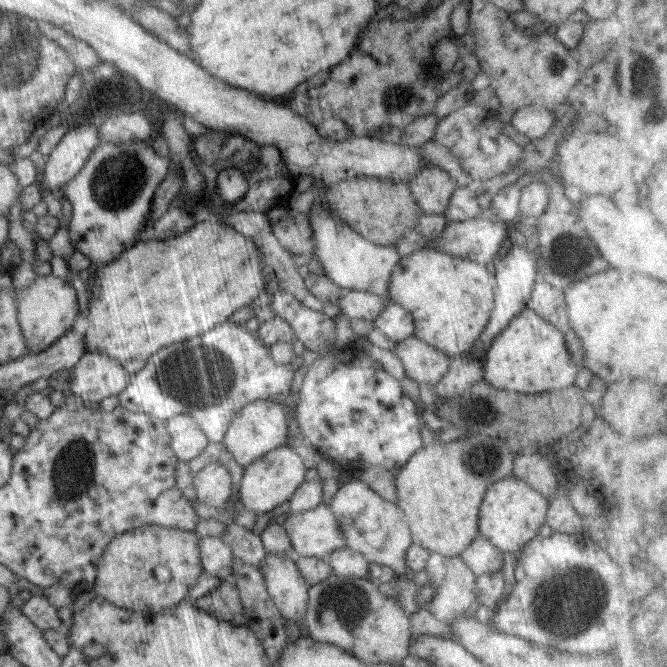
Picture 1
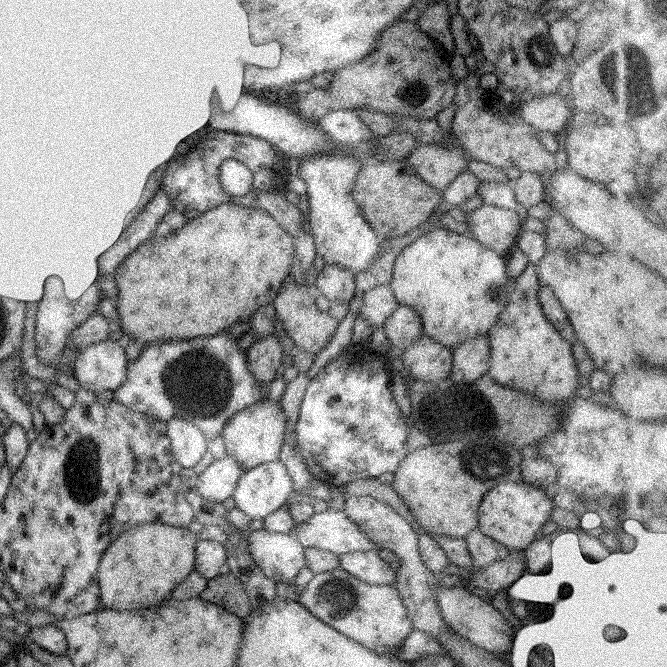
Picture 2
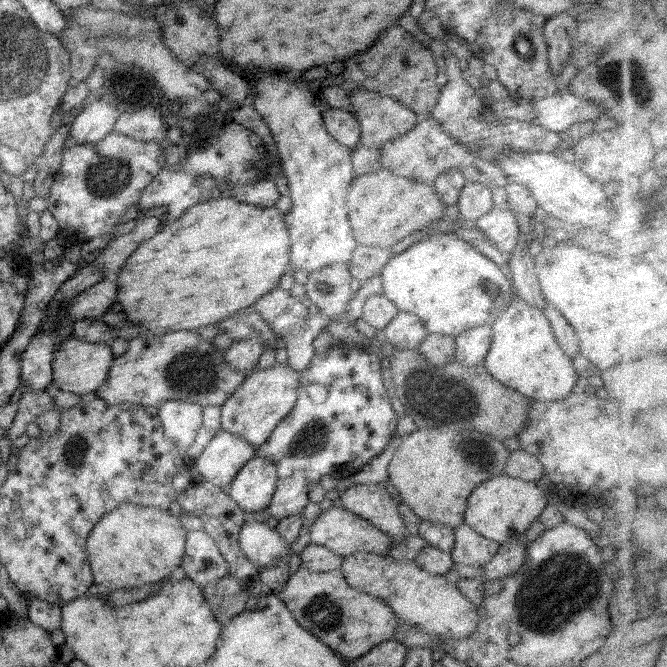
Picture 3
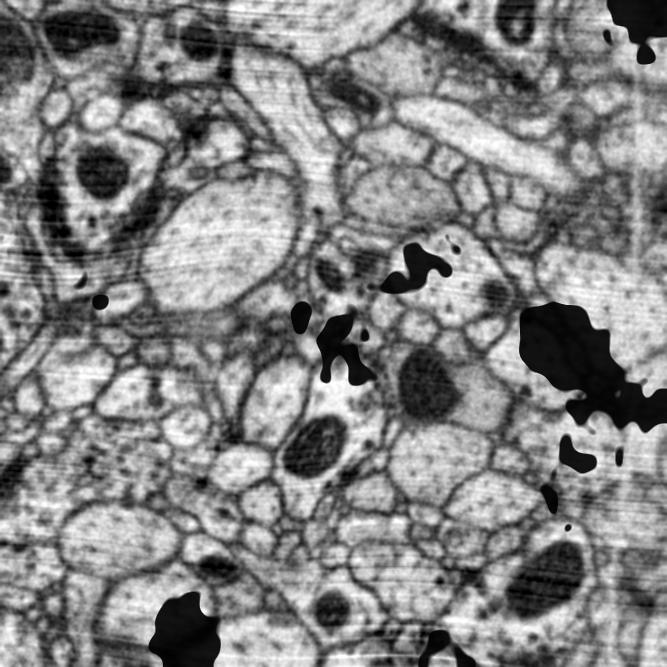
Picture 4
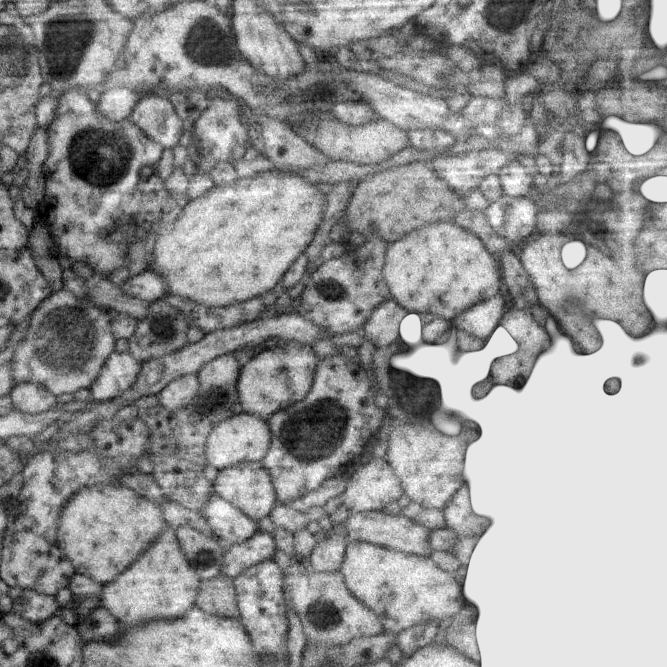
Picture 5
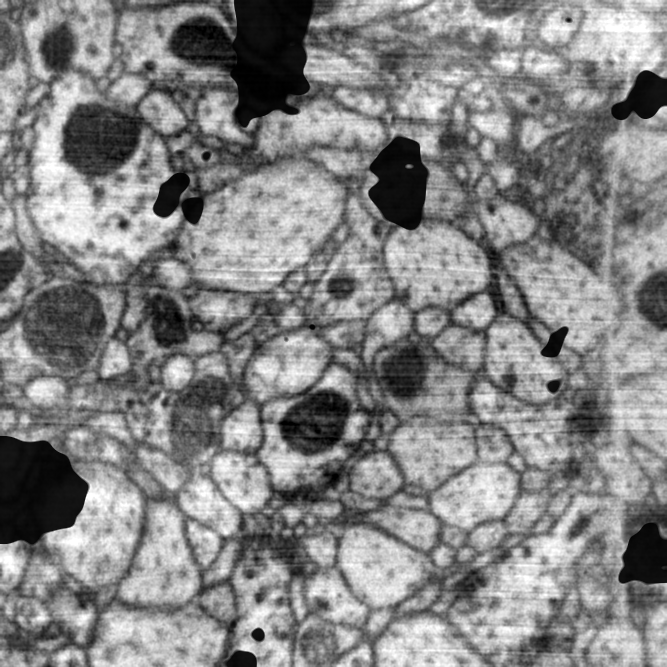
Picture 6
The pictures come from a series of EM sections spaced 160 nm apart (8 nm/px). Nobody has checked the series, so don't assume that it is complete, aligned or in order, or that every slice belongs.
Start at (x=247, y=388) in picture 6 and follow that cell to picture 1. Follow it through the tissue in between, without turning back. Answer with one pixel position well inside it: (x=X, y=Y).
(x=261, y=427)

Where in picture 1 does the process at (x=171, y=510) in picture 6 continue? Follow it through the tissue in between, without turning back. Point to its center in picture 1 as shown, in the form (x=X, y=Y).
(x=189, y=657)

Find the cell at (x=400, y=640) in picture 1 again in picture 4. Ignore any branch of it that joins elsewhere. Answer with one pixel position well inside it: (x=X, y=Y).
(x=338, y=612)

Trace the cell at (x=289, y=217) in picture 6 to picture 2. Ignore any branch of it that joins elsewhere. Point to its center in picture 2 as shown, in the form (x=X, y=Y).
(x=231, y=260)

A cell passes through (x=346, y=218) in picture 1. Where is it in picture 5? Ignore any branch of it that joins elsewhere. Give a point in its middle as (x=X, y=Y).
(x=391, y=204)

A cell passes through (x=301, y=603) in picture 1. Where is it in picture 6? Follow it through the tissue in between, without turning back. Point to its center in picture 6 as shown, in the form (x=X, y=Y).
(x=200, y=498)

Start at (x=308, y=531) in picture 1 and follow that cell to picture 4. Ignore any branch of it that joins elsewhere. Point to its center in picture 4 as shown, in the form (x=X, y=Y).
(x=354, y=528)

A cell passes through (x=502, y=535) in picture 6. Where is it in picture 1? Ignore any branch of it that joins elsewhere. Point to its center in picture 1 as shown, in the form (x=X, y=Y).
(x=482, y=558)

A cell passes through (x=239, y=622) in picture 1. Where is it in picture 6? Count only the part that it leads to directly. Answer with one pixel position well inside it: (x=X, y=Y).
(x=219, y=602)

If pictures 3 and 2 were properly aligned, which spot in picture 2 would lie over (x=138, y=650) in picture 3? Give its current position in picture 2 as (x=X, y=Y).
(x=142, y=660)

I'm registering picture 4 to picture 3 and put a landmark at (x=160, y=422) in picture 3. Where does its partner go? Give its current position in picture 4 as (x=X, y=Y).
(x=164, y=440)

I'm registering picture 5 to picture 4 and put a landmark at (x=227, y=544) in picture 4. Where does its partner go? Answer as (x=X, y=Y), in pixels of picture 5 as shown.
(x=214, y=536)

